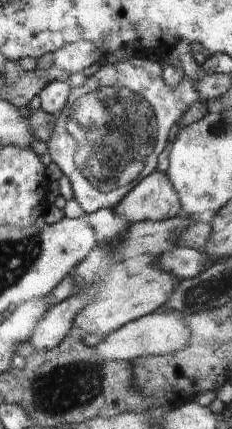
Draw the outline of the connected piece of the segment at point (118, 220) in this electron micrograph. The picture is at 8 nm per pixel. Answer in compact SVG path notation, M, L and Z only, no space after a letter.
M114 207L89 213L89 222L96 231L97 246L103 249L118 249L132 224L120 216Z

